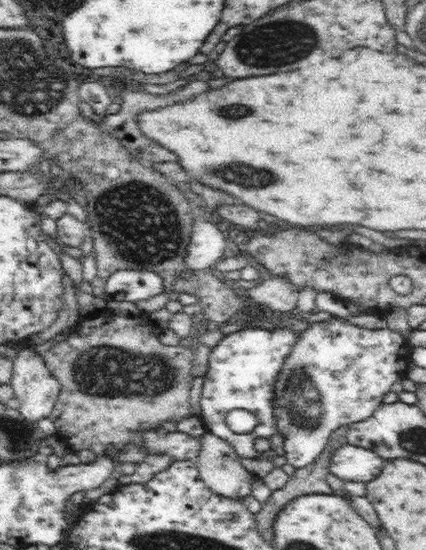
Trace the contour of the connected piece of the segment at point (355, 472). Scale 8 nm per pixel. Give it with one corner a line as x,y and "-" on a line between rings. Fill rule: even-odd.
346,444
333,453
329,470
343,481
368,483
382,473
386,460
372,450

